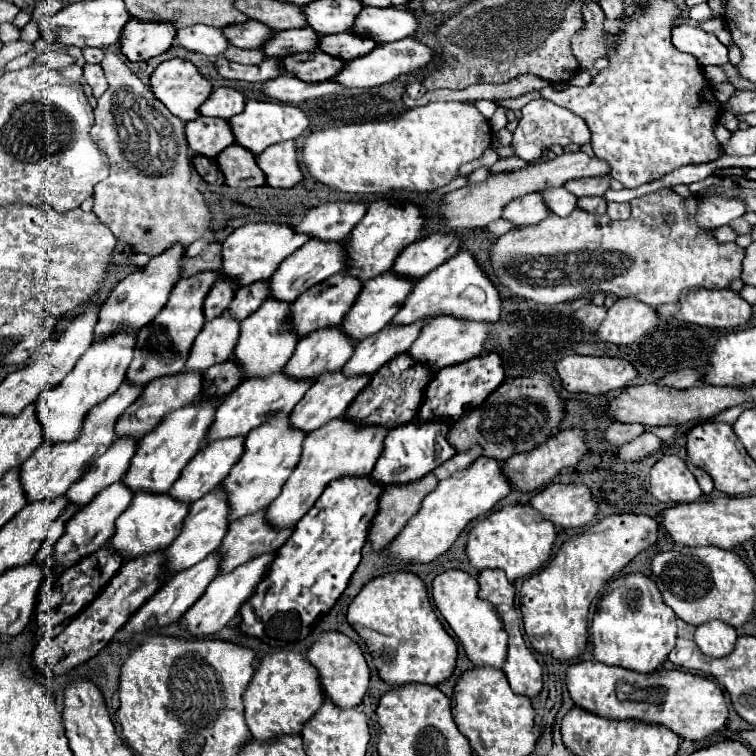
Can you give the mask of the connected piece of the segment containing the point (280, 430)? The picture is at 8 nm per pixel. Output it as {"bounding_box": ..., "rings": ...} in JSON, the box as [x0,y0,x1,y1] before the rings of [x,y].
{"bounding_box":[224,415,306,519],"rings":[[[274,415],[268,423],[246,435],[244,455],[228,473],[228,479],[224,479],[224,487],[232,493],[232,519],[268,507],[280,495],[288,475],[292,475],[292,469],[296,469],[296,463],[300,461],[304,439],[306,433],[292,427],[290,415]]]}

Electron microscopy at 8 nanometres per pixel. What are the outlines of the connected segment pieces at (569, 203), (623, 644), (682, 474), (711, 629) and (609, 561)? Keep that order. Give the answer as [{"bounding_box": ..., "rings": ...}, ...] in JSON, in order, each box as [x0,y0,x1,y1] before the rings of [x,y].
[{"bounding_box":[542,187,576,217],"rings":[[[560,187],[560,189],[544,189],[542,195],[544,195],[544,201],[550,203],[552,213],[556,213],[560,217],[568,217],[576,207],[576,195],[568,193],[564,187]]]},{"bounding_box":[592,573,676,673],"rings":[[[630,573],[606,583],[600,607],[592,617],[594,659],[606,665],[618,665],[640,673],[658,669],[676,643],[676,615],[664,603],[656,583],[642,575]]]},{"bounding_box":[650,457,702,503],"rings":[[[662,457],[650,469],[650,493],[664,503],[700,501],[702,491],[696,477],[680,457]]]},{"bounding_box":[694,621,736,657],"rings":[[[708,621],[696,627],[694,641],[704,655],[710,657],[726,657],[736,643],[736,629],[724,621]]]},{"bounding_box":[520,515,658,659],"rings":[[[608,515],[584,533],[562,543],[558,555],[522,583],[520,611],[530,645],[538,653],[550,653],[554,659],[574,659],[588,643],[589,609],[592,599],[622,567],[640,551],[656,543],[658,521],[648,515]]]}]

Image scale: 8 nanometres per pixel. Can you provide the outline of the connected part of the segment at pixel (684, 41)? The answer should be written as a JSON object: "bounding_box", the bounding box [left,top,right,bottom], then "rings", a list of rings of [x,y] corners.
{"bounding_box":[672,25,728,67],"rings":[[[678,25],[672,35],[672,43],[684,51],[694,55],[704,67],[706,65],[726,65],[728,63],[728,51],[726,45],[722,45],[712,33],[706,33],[692,25]]]}

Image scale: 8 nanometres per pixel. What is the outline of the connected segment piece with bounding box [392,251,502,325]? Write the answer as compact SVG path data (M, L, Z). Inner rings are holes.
M458 251L446 263L436 267L426 277L418 279L412 295L404 301L392 323L408 325L432 315L456 315L458 319L488 319L498 321L502 315L502 297L488 273L482 269L472 251Z

